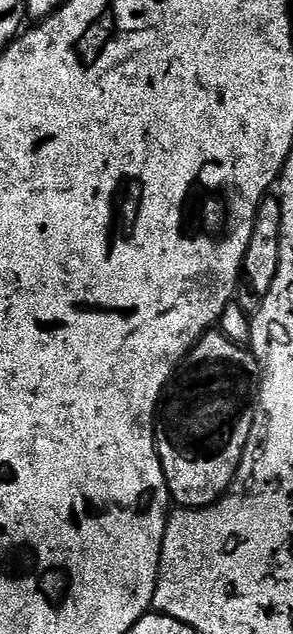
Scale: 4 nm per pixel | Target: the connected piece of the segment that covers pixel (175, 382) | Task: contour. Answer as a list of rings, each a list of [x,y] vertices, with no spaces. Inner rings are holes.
[[[213,329],[189,349],[188,356],[176,368],[156,413],[156,452],[173,504],[184,509],[208,507],[225,495],[236,480],[246,441],[250,441],[257,402],[258,371],[247,346],[230,341]]]

